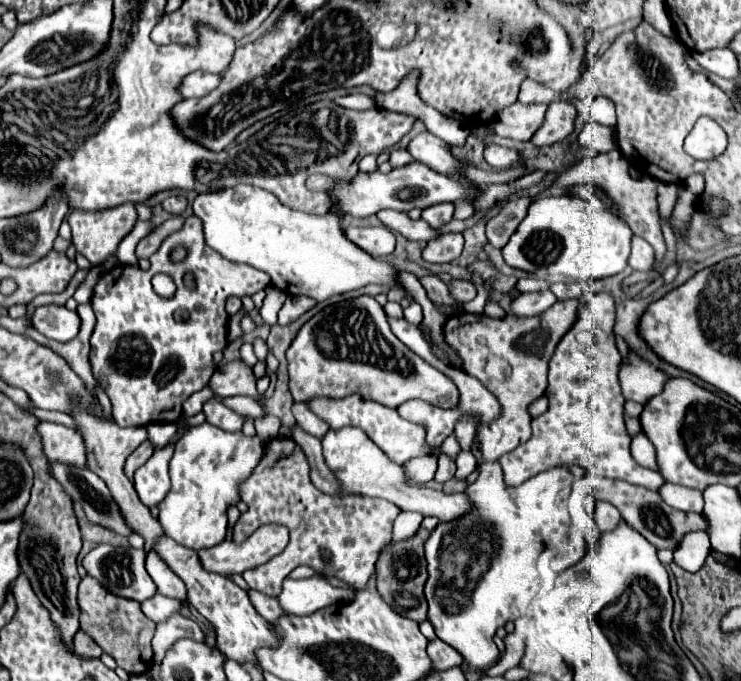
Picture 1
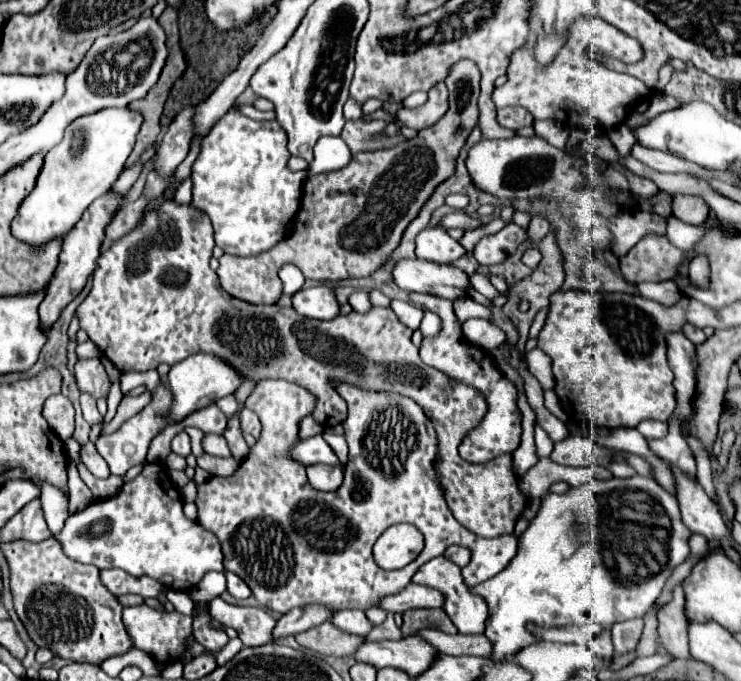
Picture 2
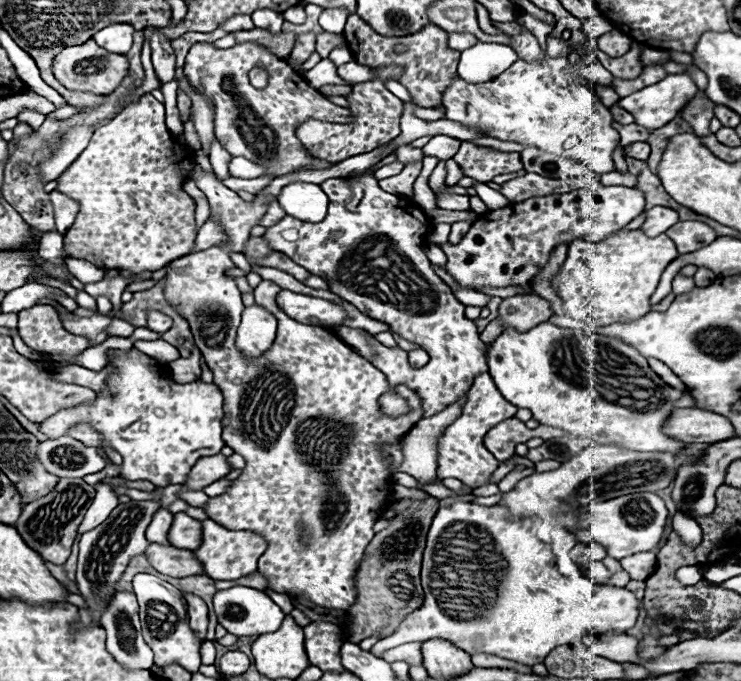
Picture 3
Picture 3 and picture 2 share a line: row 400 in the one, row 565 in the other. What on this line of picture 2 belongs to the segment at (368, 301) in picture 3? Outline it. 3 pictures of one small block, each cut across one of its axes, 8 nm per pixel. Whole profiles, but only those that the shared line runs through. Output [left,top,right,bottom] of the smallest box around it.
[412,556,486,634]

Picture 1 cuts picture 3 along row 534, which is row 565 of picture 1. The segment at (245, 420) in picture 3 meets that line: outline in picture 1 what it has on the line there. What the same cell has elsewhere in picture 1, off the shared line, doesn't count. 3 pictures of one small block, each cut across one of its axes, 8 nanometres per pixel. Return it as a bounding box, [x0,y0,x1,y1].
[234,436,400,596]

